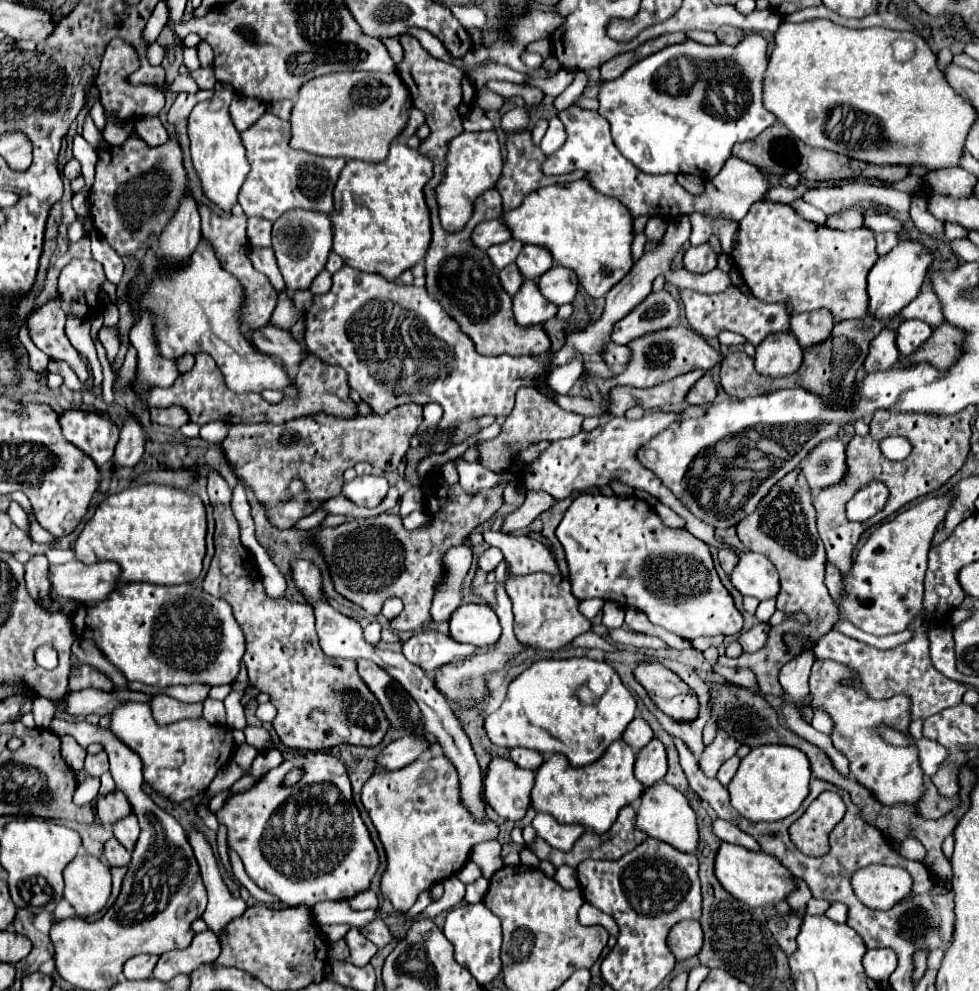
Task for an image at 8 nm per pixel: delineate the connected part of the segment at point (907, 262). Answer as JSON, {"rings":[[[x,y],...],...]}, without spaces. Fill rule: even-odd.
{"rings":[[[911,240],[899,242],[887,256],[879,258],[867,278],[869,280],[869,286],[867,286],[869,310],[867,310],[867,314],[877,320],[883,320],[883,322],[895,318],[919,294],[931,262],[933,262],[933,258],[929,256],[927,248],[923,248],[919,242],[911,242]]]}

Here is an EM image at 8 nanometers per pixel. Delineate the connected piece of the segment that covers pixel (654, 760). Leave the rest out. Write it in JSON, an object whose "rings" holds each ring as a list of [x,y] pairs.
{"rings":[[[653,738],[645,748],[639,750],[637,762],[635,762],[635,776],[645,786],[651,786],[667,774],[667,754],[661,740]]]}

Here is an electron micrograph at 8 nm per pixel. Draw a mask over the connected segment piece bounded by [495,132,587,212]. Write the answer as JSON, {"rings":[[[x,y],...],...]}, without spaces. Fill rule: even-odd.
{"rings":[[[513,132],[507,138],[507,156],[505,156],[505,164],[503,164],[503,172],[501,178],[497,180],[495,188],[499,190],[499,194],[503,196],[503,212],[513,210],[515,206],[519,206],[523,202],[523,198],[543,186],[551,186],[551,184],[561,184],[561,182],[571,182],[577,178],[585,178],[585,172],[571,172],[571,174],[563,174],[563,176],[545,176],[541,172],[541,164],[545,160],[545,154],[539,150],[539,146],[533,144],[531,140],[531,132]]]}

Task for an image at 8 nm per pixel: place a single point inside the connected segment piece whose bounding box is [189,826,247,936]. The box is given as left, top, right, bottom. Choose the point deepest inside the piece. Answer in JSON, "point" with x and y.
{"point":[222,908]}

